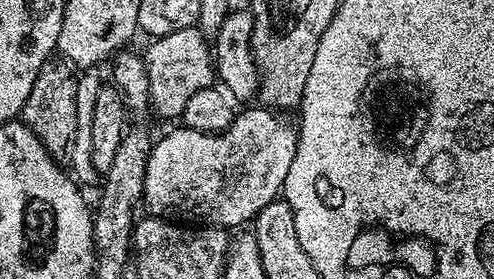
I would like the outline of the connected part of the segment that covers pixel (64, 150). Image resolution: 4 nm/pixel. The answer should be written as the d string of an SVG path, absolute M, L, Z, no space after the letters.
M48 62L37 74L29 98L21 113L22 123L26 124L33 134L45 146L45 150L61 166L70 165L73 158L73 146L77 146L77 86L79 85L72 65L66 62Z

